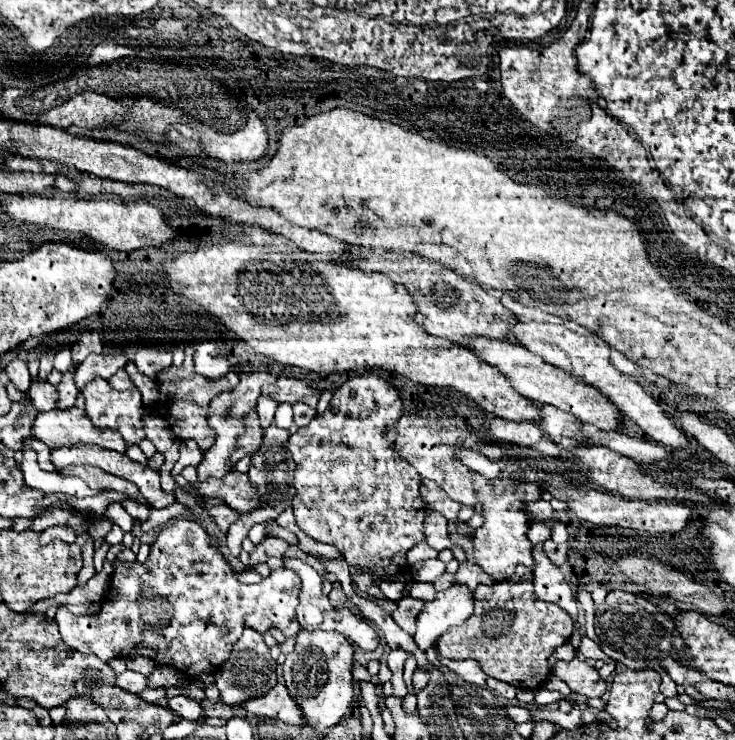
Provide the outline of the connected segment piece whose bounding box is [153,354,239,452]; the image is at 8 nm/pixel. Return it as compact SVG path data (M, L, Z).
M185 354L183 364L177 366L169 366L167 370L161 370L157 374L157 386L159 386L159 402L155 404L155 414L163 416L169 424L169 428L173 430L175 438L179 440L195 440L199 450L205 452L215 444L215 430L207 424L209 418L209 402L219 396L221 392L233 390L239 382L237 372L229 372L227 376L219 378L219 380L209 380L201 374L197 374L193 370L193 356Z

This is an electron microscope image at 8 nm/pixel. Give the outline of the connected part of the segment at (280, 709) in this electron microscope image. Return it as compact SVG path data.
M279 682L269 694L251 698L247 702L241 702L241 706L255 714L255 716L265 716L265 718L275 718L285 724L303 724L303 714L289 696L287 688Z

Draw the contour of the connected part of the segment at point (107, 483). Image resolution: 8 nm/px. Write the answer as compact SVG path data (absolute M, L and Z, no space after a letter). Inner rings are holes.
M67 466L67 468L59 470L59 474L79 476L93 490L117 490L117 492L125 492L125 494L139 494L139 490L131 482L115 478L95 466Z

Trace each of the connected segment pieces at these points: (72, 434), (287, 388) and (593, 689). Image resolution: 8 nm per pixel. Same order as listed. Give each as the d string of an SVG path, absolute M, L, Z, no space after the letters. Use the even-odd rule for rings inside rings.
M75 406L69 410L39 412L31 424L31 438L37 438L49 448L85 442L103 446L107 450L117 450L121 454L127 450L119 434L115 434L113 430L101 430L91 426L91 420L87 418L85 410L79 410Z
M279 378L275 384L267 384L263 388L263 394L277 398L277 402L305 402L311 408L315 408L319 402L319 392L295 378Z
M573 658L571 662L557 662L553 666L553 674L559 676L575 694L583 694L587 698L601 698L607 690L607 682L599 676L599 672L579 658Z

